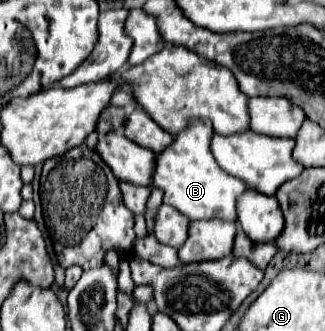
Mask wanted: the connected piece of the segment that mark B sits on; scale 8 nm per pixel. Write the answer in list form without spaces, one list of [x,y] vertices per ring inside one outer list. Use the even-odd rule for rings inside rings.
[[[195,119],[191,125],[177,135],[171,147],[167,147],[157,157],[153,187],[163,189],[163,203],[175,207],[181,215],[189,219],[223,219],[237,221],[237,199],[245,193],[245,181],[227,175],[215,161],[211,153],[211,139],[215,131],[211,121]]]

